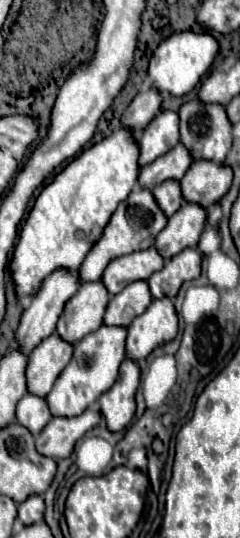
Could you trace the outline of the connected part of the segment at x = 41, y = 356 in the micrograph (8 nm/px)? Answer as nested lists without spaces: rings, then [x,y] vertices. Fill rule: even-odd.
[[[56,334],[48,336],[28,356],[26,364],[28,392],[38,398],[44,398],[52,390],[54,380],[66,368],[70,358],[72,358],[72,346],[68,346],[68,342],[64,342],[62,338],[56,338]]]

